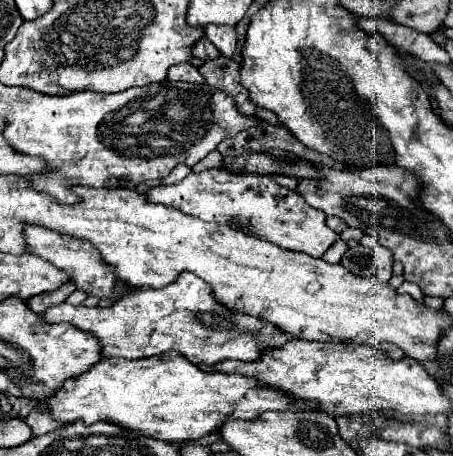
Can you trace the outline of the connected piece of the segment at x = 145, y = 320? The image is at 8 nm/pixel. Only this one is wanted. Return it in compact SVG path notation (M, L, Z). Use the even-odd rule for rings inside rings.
M191 272L181 274L173 284L161 290L135 288L129 296L117 300L109 308L71 306L63 302L51 306L45 314L41 314L41 318L51 324L67 322L79 330L91 332L99 338L105 358L121 356L133 360L177 350L197 366L213 366L229 358L253 362L261 358L263 350L273 350L293 340L291 334L283 334L283 330L273 324L249 314L233 312L219 304L211 286Z

